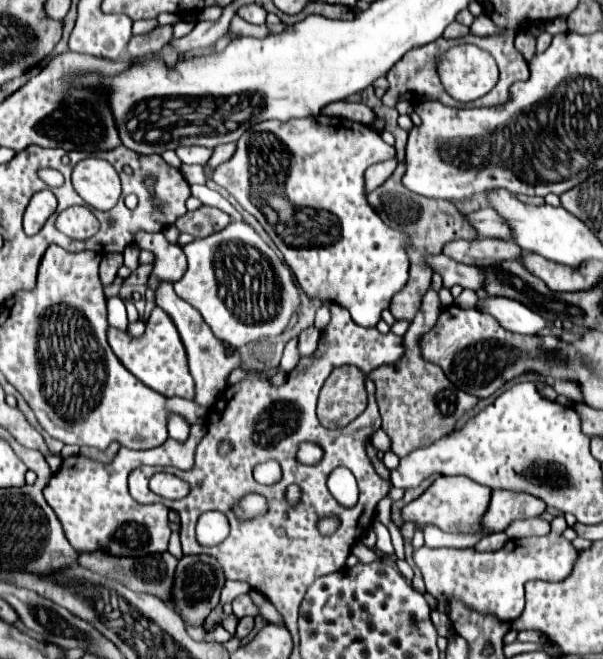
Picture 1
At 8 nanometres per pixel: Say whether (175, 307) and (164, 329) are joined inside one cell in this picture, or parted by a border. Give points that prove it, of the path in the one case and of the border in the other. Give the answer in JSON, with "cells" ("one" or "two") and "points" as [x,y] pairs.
{"cells":"two","points":[[160,309],[163,309],[172,318],[180,339],[184,344],[188,367],[195,383],[195,397],[193,400]]}

